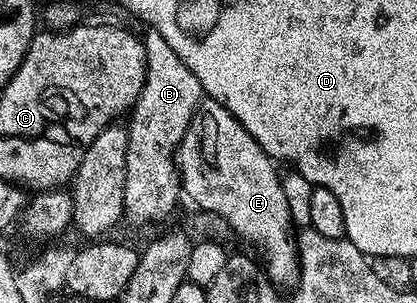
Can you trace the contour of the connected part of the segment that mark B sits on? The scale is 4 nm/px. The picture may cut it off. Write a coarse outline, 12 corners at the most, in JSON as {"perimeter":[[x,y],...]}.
{"perimeter":[[176,54],[147,55],[129,111],[124,219],[181,198],[171,142],[204,97]]}

